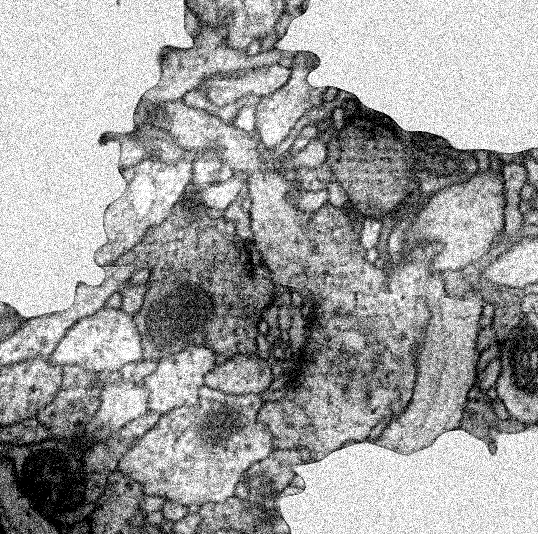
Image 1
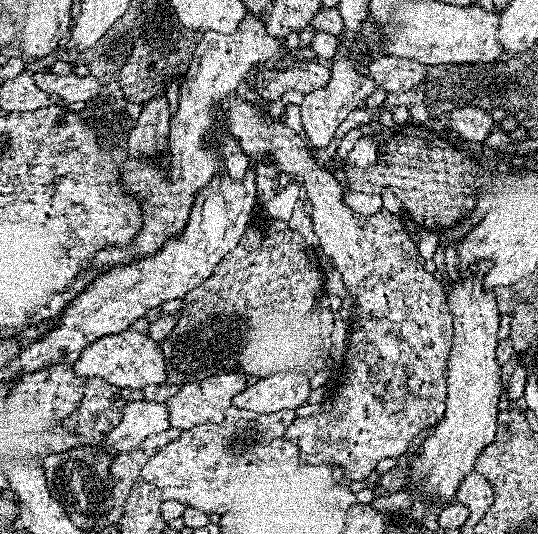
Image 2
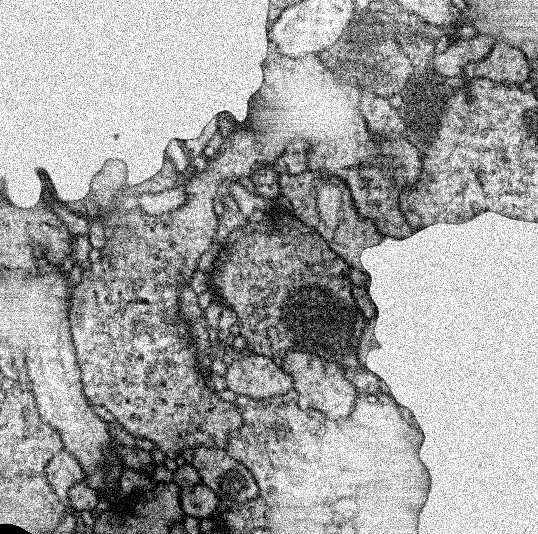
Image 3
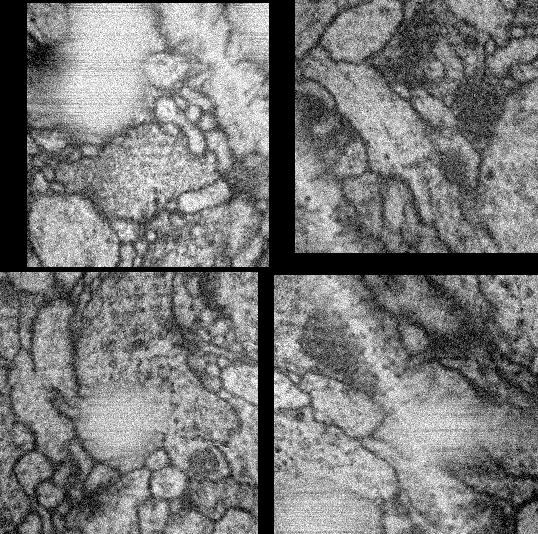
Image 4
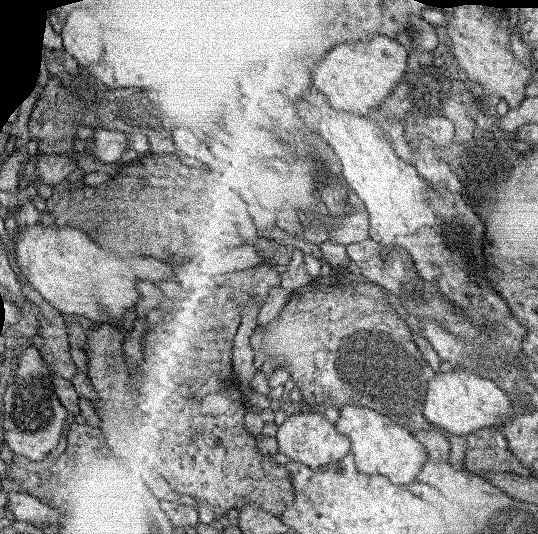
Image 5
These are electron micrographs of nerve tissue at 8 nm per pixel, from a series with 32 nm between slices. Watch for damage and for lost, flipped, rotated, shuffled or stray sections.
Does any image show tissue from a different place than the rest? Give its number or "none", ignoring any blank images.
none

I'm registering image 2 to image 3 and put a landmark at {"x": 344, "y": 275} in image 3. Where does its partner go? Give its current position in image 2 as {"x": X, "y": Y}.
{"x": 190, "y": 303}

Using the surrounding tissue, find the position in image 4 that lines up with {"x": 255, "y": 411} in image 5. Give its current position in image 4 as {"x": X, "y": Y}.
{"x": 197, "y": 353}

